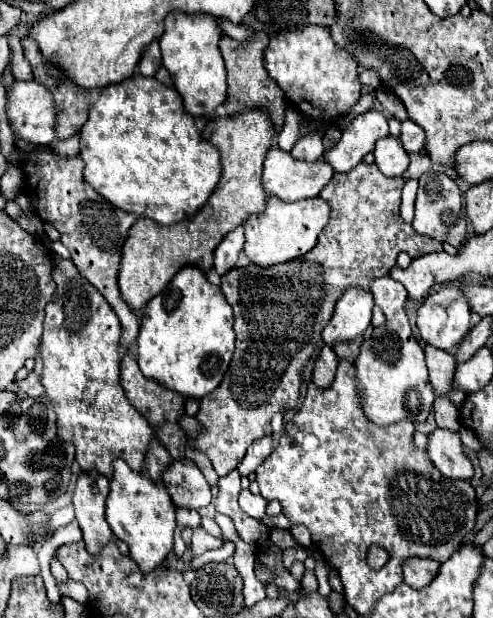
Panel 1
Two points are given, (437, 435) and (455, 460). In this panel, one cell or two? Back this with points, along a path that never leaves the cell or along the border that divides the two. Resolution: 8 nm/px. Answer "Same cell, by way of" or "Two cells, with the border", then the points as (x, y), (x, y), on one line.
Same cell, by way of (447, 447)

